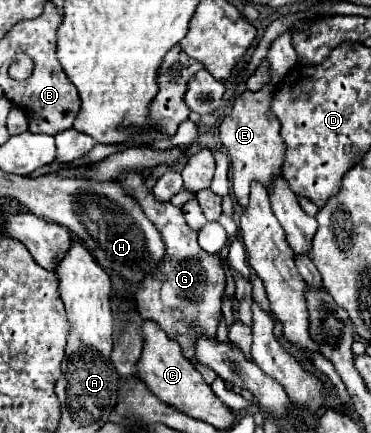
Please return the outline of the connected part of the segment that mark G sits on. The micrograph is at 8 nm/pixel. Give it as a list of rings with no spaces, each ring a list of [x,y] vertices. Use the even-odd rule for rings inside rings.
[[[122,172],[116,180],[122,184],[122,190],[140,204],[142,212],[156,226],[166,246],[166,254],[158,262],[158,272],[146,274],[144,282],[138,284],[136,302],[138,302],[140,316],[144,320],[156,322],[170,340],[176,340],[182,346],[182,352],[186,354],[186,358],[190,362],[196,362],[196,368],[202,374],[202,378],[208,384],[212,384],[218,378],[218,374],[196,360],[194,338],[196,334],[202,334],[210,340],[218,340],[216,330],[222,320],[222,294],[226,286],[226,272],[222,268],[222,258],[220,254],[208,254],[198,246],[198,240],[196,240],[198,232],[194,232],[186,224],[182,210],[170,202],[156,200],[152,194],[152,188],[146,184],[140,172]]]

